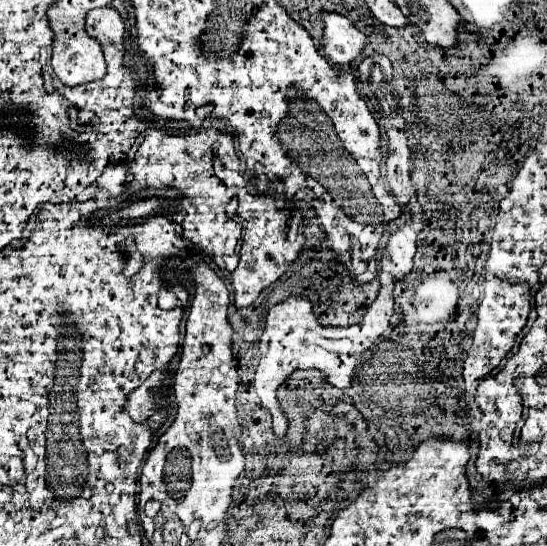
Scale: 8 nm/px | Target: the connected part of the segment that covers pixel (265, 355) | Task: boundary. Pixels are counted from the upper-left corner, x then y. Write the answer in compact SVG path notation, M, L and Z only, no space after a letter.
M385 253L381 259L381 289L379 297L369 305L367 313L361 317L359 323L351 327L327 327L321 325L317 315L313 313L313 305L303 295L293 295L275 307L269 309L267 323L263 337L259 341L259 365L255 371L255 389L261 399L261 405L269 409L273 417L273 431L277 437L283 437L287 431L287 417L283 409L279 407L279 401L275 397L277 387L295 371L295 369L319 369L325 373L327 381L339 389L345 389L351 385L351 377L355 375L355 367L361 359L361 355L367 349L375 347L375 341L385 333L389 327L389 317L393 315L393 285L395 281L403 279L411 271L411 257L413 255L397 255L397 253Z

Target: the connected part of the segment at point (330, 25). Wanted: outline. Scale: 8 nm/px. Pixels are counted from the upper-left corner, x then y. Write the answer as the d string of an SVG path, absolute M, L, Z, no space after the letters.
M321 11L323 21L323 51L335 65L345 65L357 59L367 45L367 37L349 23L347 17L335 11Z

